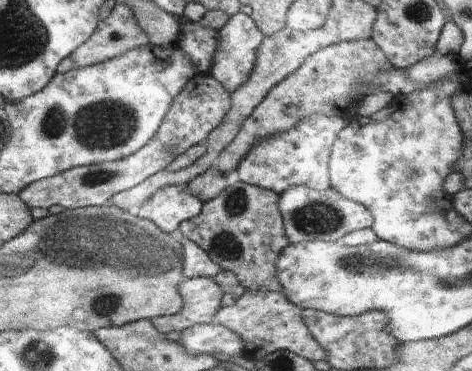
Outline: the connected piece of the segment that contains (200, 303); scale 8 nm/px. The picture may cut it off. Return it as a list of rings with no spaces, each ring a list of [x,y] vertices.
[[[183,278],[179,293],[183,299],[183,309],[177,315],[159,316],[151,320],[159,333],[183,331],[194,325],[214,322],[214,315],[222,307],[223,289],[212,278]]]

